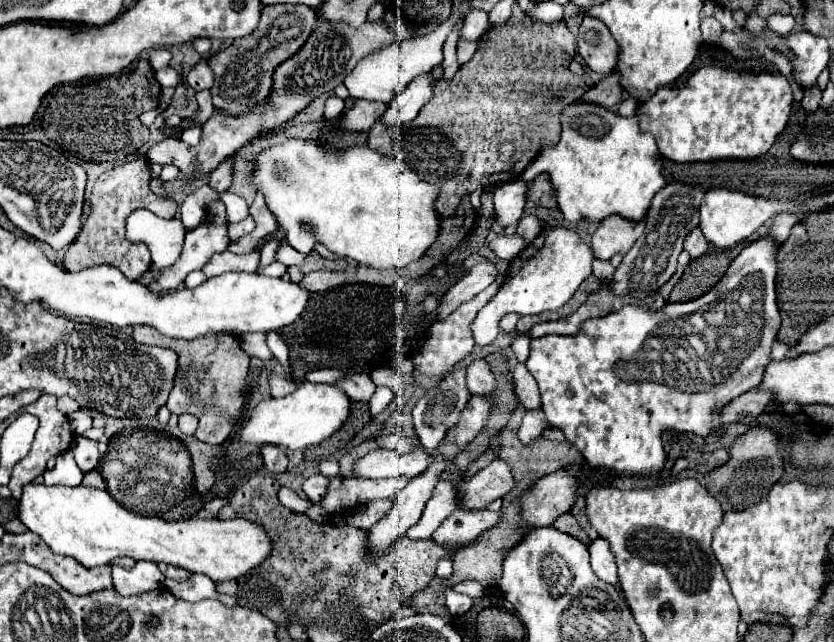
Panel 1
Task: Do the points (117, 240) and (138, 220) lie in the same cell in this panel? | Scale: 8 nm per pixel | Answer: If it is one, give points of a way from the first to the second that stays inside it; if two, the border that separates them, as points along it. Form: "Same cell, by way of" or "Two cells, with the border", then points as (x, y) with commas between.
Two cells, with the border (149, 249), (145, 244), (132, 242), (127, 237), (126, 222), (129, 215), (133, 211), (144, 209), (166, 220)

